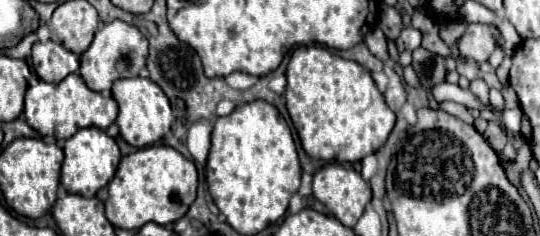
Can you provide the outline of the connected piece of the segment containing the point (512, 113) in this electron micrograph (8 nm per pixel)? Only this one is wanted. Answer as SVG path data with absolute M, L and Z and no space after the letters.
M519 108L503 110L503 122L505 122L505 128L519 132L521 130L521 110Z

